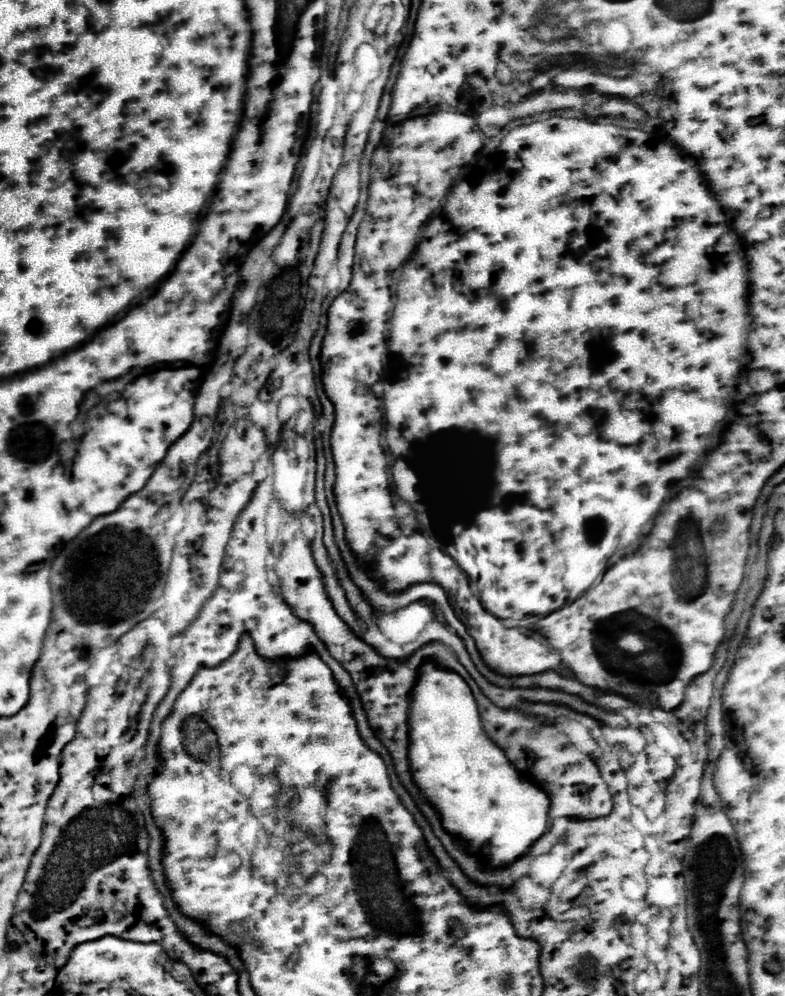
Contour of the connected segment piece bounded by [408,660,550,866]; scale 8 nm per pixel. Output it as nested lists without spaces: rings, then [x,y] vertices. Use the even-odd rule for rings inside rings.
[[[426,660],[422,666],[420,666],[420,672],[416,676],[416,684],[410,692],[410,712],[408,712],[408,740],[410,740],[410,746],[408,746],[408,760],[410,760],[410,772],[412,772],[412,778],[414,782],[418,784],[418,788],[422,790],[422,794],[436,806],[436,810],[440,812],[442,816],[442,824],[444,828],[458,836],[460,840],[466,842],[466,848],[472,852],[472,854],[478,854],[478,856],[484,856],[488,858],[488,862],[492,866],[502,866],[502,864],[510,864],[514,862],[516,858],[520,858],[522,854],[528,852],[528,848],[532,846],[534,840],[538,840],[546,830],[548,830],[548,808],[550,808],[550,800],[548,800],[548,792],[544,792],[544,788],[536,788],[536,784],[532,784],[532,780],[524,778],[520,772],[516,772],[516,768],[512,768],[512,762],[504,756],[504,752],[500,752],[500,748],[496,748],[496,744],[492,740],[488,740],[486,732],[482,730],[482,724],[480,724],[480,716],[478,716],[478,706],[476,706],[476,700],[472,696],[472,690],[470,686],[464,682],[462,676],[458,676],[454,670],[446,670],[446,668],[440,668],[434,660]]]

